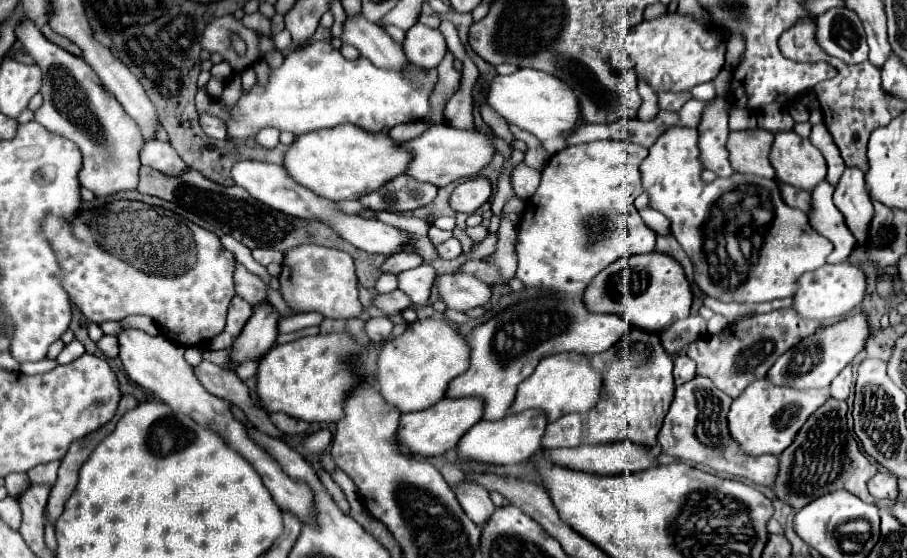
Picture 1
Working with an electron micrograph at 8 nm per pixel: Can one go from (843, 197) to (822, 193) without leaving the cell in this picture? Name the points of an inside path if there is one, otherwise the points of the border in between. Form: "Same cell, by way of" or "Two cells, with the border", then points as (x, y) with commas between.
Two cells, with the border (835, 186), (833, 194), (834, 205), (844, 214), (857, 244)

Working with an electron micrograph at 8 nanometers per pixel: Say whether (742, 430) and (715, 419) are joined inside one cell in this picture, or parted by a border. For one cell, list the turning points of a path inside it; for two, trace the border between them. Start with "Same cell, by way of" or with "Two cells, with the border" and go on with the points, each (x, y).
Two cells, with the border (733, 400), (727, 418), (729, 432), (732, 434), (732, 437), (735, 437), (740, 449), (744, 453), (752, 454), (753, 456), (765, 454), (779, 456)

